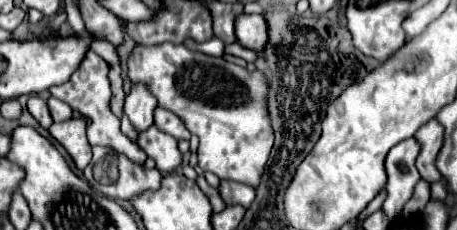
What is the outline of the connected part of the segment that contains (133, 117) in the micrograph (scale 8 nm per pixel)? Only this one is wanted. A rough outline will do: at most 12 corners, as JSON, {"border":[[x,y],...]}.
{"border":[[145,86],[125,98],[125,114],[137,132],[153,124],[157,100]]}

